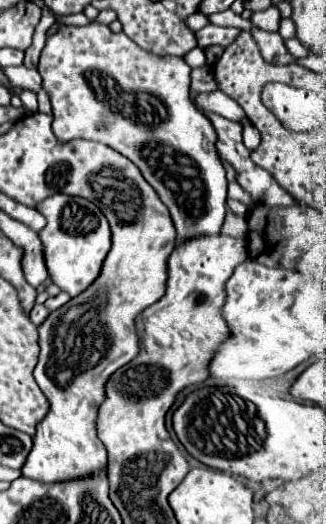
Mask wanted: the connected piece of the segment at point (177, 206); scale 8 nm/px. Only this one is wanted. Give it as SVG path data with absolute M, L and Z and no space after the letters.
M90 23L84 27L74 27L74 25L64 25L56 35L46 39L46 45L42 49L40 55L40 63L38 63L38 73L42 75L42 87L48 93L50 101L52 101L52 131L58 137L58 141L72 141L72 139L90 139L90 141L98 141L104 145L110 145L112 149L116 149L118 153L122 153L124 157L128 157L144 175L144 179L154 187L154 191L160 195L162 203L170 209L170 215L174 219L176 231L178 231L178 241L188 239L188 237L198 237L198 235L212 235L212 233L220 233L220 227L224 223L224 215L226 215L226 177L224 177L224 167L222 161L216 155L216 131L212 127L212 123L206 119L206 115L196 109L196 105L192 103L190 97L190 65L186 65L186 61L182 57L158 57L152 55L144 49L140 49L132 39L128 39L124 33L112 33L106 25L100 23Z

